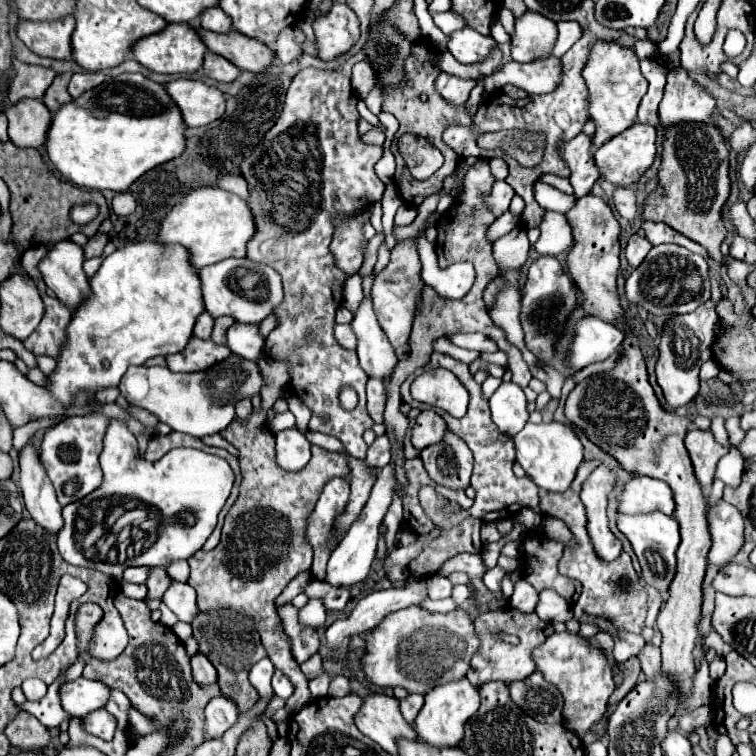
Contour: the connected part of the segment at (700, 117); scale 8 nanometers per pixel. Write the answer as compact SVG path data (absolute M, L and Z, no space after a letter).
M676 68L668 72L668 84L664 88L664 98L660 102L662 128L676 122L708 122L714 106L716 106L714 96L700 82L692 80L684 68Z

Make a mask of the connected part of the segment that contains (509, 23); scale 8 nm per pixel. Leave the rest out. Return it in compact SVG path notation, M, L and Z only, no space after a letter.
M501 8L498 17L506 32L511 36L514 32L515 24L515 18L512 12L506 8Z

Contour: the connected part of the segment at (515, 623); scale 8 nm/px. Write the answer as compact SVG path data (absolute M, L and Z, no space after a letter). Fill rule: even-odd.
M504 608L504 610L496 610L496 612L478 614L474 620L474 628L476 628L476 634L480 638L480 648L472 658L472 664L470 664L466 678L470 680L470 684L474 684L478 688L490 680L502 680L502 682L510 684L514 680L522 680L522 678L530 676L536 670L536 664L532 660L532 650L548 638L550 626L544 620L540 620L534 612L522 614L514 608ZM502 634L512 634L512 636L520 638L520 642L516 646L506 644L500 638Z

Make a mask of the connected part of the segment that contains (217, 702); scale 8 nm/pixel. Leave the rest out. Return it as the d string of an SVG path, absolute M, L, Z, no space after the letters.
M218 696L206 706L206 734L210 738L222 736L238 720L238 710L232 700Z

